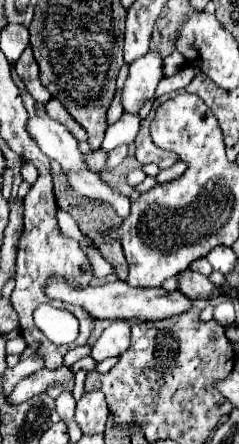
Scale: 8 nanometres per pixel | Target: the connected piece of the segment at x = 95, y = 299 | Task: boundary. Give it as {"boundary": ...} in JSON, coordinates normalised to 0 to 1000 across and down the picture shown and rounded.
{"boundary":[[[218,619],[192,633],[184,660],[201,660],[201,669],[226,673],[226,678],[326,687],[402,718],[519,718],[519,723],[552,718],[552,723],[577,723],[577,727],[703,718],[703,714],[778,705],[803,691],[803,673],[770,669],[745,655],[686,655],[669,646],[653,646],[653,651],[569,651],[569,646],[544,646],[527,633],[502,633],[502,628],[485,628],[469,637],[427,637],[418,646],[310,646],[310,642],[285,642],[285,633],[268,633],[259,624]]]}

